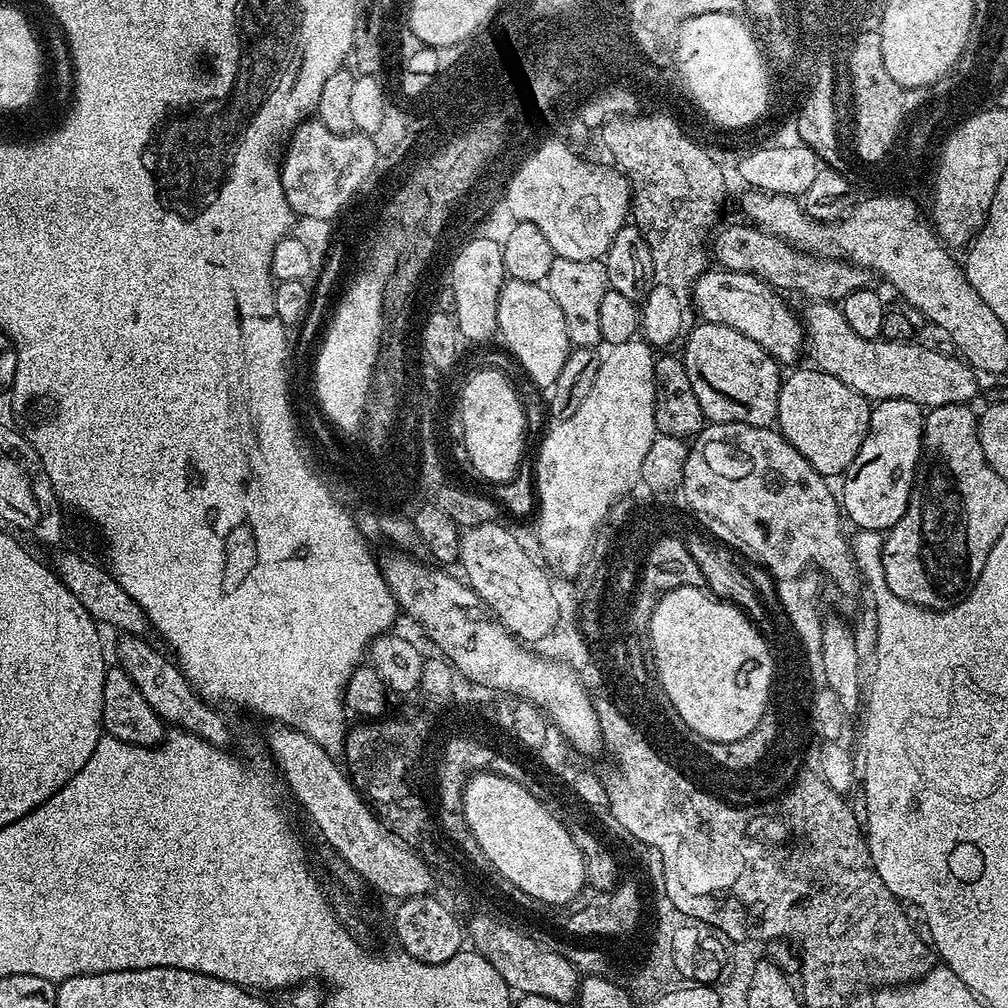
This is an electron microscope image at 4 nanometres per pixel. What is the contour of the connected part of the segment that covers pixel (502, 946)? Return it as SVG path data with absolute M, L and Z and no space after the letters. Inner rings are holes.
M481 914L473 915L471 918L473 920L466 924L466 936L471 947L484 956L486 962L490 962L494 970L498 970L498 974L502 974L513 993L550 998L557 1000L562 1006L568 1006L571 1000L573 1003L577 999L582 976L581 973L568 968L564 960L556 956L546 958L546 954L541 953L536 947L531 935L523 936L520 933L523 931L510 923L496 924L489 916ZM495 938L499 944L495 944Z

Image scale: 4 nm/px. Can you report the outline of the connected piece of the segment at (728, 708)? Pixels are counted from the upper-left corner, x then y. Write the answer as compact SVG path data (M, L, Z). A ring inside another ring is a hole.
M682 587L672 589L666 593L657 603L653 612L652 621L648 628L648 639L650 641L650 655L656 660L656 668L659 677L662 678L668 691L670 702L673 704L673 711L678 717L679 723L685 724L687 731L693 736L710 738L714 742L738 742L758 726L760 720L759 708L767 705L762 700L763 696L768 696L768 662L765 659L768 652L764 650L764 645L757 640L757 629L751 620L735 604L727 603L713 595L711 591L703 587Z

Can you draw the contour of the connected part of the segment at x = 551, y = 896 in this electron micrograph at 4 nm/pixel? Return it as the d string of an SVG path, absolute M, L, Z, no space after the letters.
M477 772L464 785L462 801L465 822L477 839L478 846L493 867L514 886L520 890L528 888L526 894L536 892L536 899L544 896L544 901L568 900L568 896L576 892L576 884L580 884L580 856L576 856L576 848L568 844L568 836L564 836L561 824L552 820L544 808L540 808L540 804L522 784L493 772Z

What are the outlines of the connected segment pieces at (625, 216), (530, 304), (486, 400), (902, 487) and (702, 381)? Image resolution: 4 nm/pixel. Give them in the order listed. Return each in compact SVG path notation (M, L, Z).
M563 139L552 140L552 146L540 158L524 169L516 181L513 181L504 201L503 211L508 211L513 221L534 222L538 230L550 241L557 256L575 260L598 260L610 250L614 234L626 223L630 216L630 181L615 167L603 168L600 164L587 164L580 154L568 155L561 148Z
M505 279L498 298L498 336L499 339L504 339L505 346L520 363L521 370L537 384L537 389L548 388L550 382L558 378L562 366L566 366L570 351L566 322L562 318L558 302L550 298L543 283Z
M496 368L476 372L458 392L461 404L462 428L465 431L465 450L471 470L477 472L492 486L515 481L520 459L524 456L524 431L528 420L524 417L524 404L516 388Z
M881 400L873 407L870 426L862 442L862 450L843 473L842 512L864 532L887 533L906 514L920 449L924 447L925 409L909 400Z
M700 322L688 333L683 344L682 359L686 374L690 374L690 386L694 386L694 394L698 398L698 406L702 406L705 421L714 424L749 424L759 428L776 424L782 368L771 354L758 346L758 342L746 338L746 334L738 330L730 330L730 326Z

